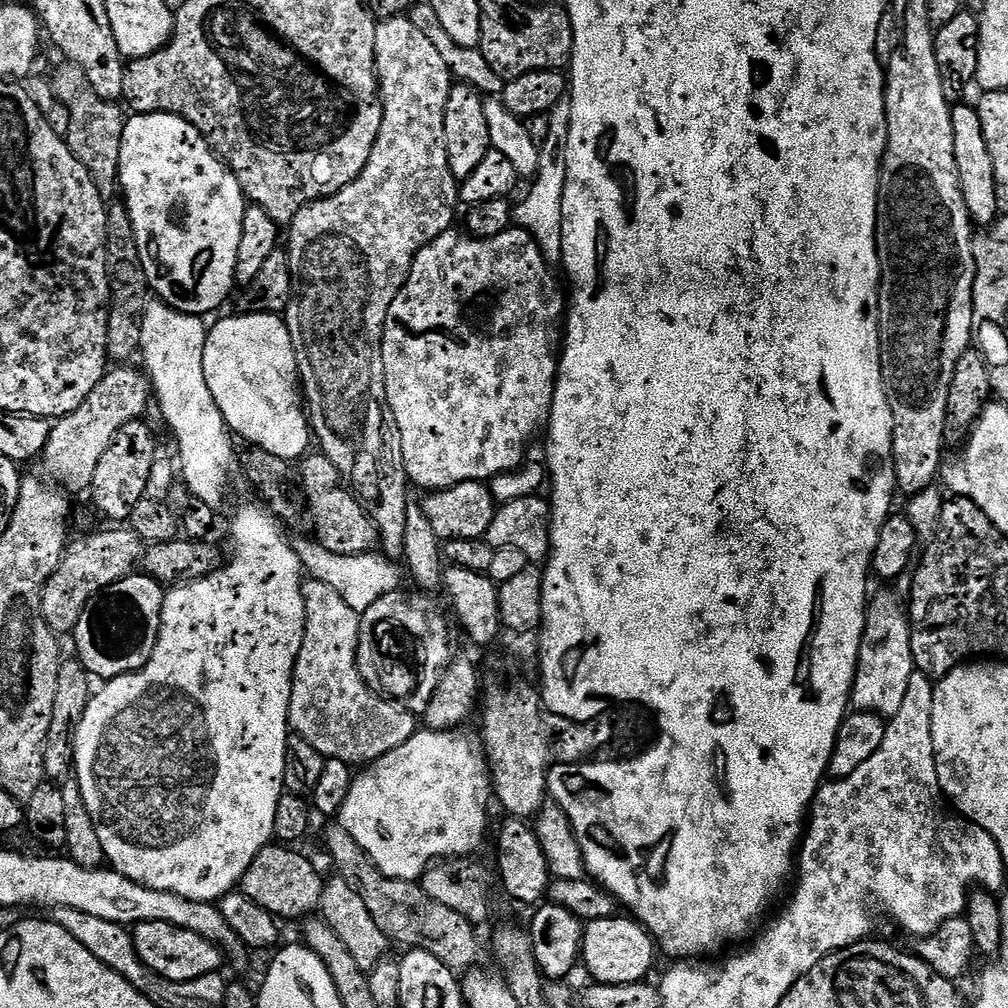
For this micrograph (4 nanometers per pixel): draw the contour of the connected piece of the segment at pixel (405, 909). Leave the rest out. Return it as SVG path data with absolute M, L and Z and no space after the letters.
M333 826L328 832L328 852L336 863L335 871L347 882L354 885L358 894L362 894L362 902L366 902L366 910L370 910L370 918L378 925L378 930L388 936L393 945L405 944L405 949L421 948L434 958L451 968L457 974L467 973L477 967L480 956L480 940L476 937L477 925L471 924L458 910L450 910L450 906L442 906L442 902L434 902L430 894L419 883L411 880L391 880L386 874L376 869L376 864L346 834L346 830Z

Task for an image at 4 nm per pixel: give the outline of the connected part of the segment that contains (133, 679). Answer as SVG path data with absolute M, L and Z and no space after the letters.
M256 504L242 505L232 520L232 540L237 548L228 565L225 563L217 567L216 571L200 580L165 591L160 633L150 662L146 662L142 670L107 681L103 685L104 689L101 692L99 689L86 706L86 714L82 714L82 722L76 731L74 780L82 790L82 802L86 802L86 810L90 810L90 818L98 830L105 861L115 871L142 886L173 892L187 900L207 904L218 902L227 892L237 891L241 878L246 870L250 870L250 862L254 862L260 851L273 843L274 810L278 810L280 797L286 792L284 767L290 735L288 711L292 675L306 630L306 606L302 598L304 580L300 559L290 540L288 544L284 537L285 529L276 517L267 507Z

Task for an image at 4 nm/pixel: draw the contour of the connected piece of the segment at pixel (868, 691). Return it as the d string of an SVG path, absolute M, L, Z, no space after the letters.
M880 592L868 601L868 620L864 623L864 637L860 643L860 661L852 683L851 707L857 712L877 712L891 718L902 710L902 698L916 663L912 653L912 622L909 609L892 592Z

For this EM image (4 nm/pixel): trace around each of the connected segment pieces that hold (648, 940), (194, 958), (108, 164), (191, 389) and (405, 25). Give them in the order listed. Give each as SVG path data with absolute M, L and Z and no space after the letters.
M618 914L612 920L589 920L584 929L583 967L588 967L597 984L638 984L649 979L648 971L658 957L656 941L648 929L627 915Z
M142 922L135 925L130 932L130 943L146 967L175 984L185 984L211 972L219 973L226 960L225 953L217 944L202 938L202 934L194 934L194 930L174 926L170 922Z
M69 62L62 64L61 68L50 76L50 83L56 103L66 106L67 113L70 114L70 130L66 137L68 149L74 154L74 158L78 158L78 162L82 162L82 166L86 166L90 178L94 178L94 186L98 186L100 197L106 202L111 201L117 195L120 179L125 109L115 100L102 98L93 86L90 86L89 79L79 66Z
M148 302L141 318L141 344L139 355L144 356L143 371L146 373L154 393L155 403L160 403L160 412L172 430L176 439L176 448L180 451L178 472L189 487L195 499L206 502L206 506L219 509L224 495L228 492L228 479L238 468L238 456L232 452L233 433L224 420L222 410L218 410L218 402L214 402L214 394L210 394L210 386L206 386L206 370L202 366L202 358L208 341L208 328L199 316L191 316L179 312L163 302Z
M407 15L393 16L391 20L380 20L376 26L376 76L380 79L380 96L384 99L384 117L382 130L378 134L378 142L374 142L374 150L362 170L362 174L350 186L338 190L338 194L328 196L325 200L315 200L307 204L286 228L286 251L290 270L292 271L292 301L288 304L286 323L292 345L296 351L296 370L300 373L302 396L306 401L306 411L310 417L310 428L314 433L314 440L320 443L319 451L340 471L357 500L368 511L369 518L374 522L378 533L378 544L383 555L389 558L400 558L404 555L404 535L406 534L406 510L410 503L408 488L410 481L406 474L406 466L402 458L402 442L400 431L396 429L394 414L386 398L386 382L384 381L384 363L382 362L382 342L384 341L384 327L386 314L390 314L390 306L394 298L403 290L412 269L416 256L434 238L449 231L453 227L452 219L458 209L458 181L448 165L446 154L446 102L452 93L454 77L451 70L442 62L442 54L434 50L430 38L410 22Z

